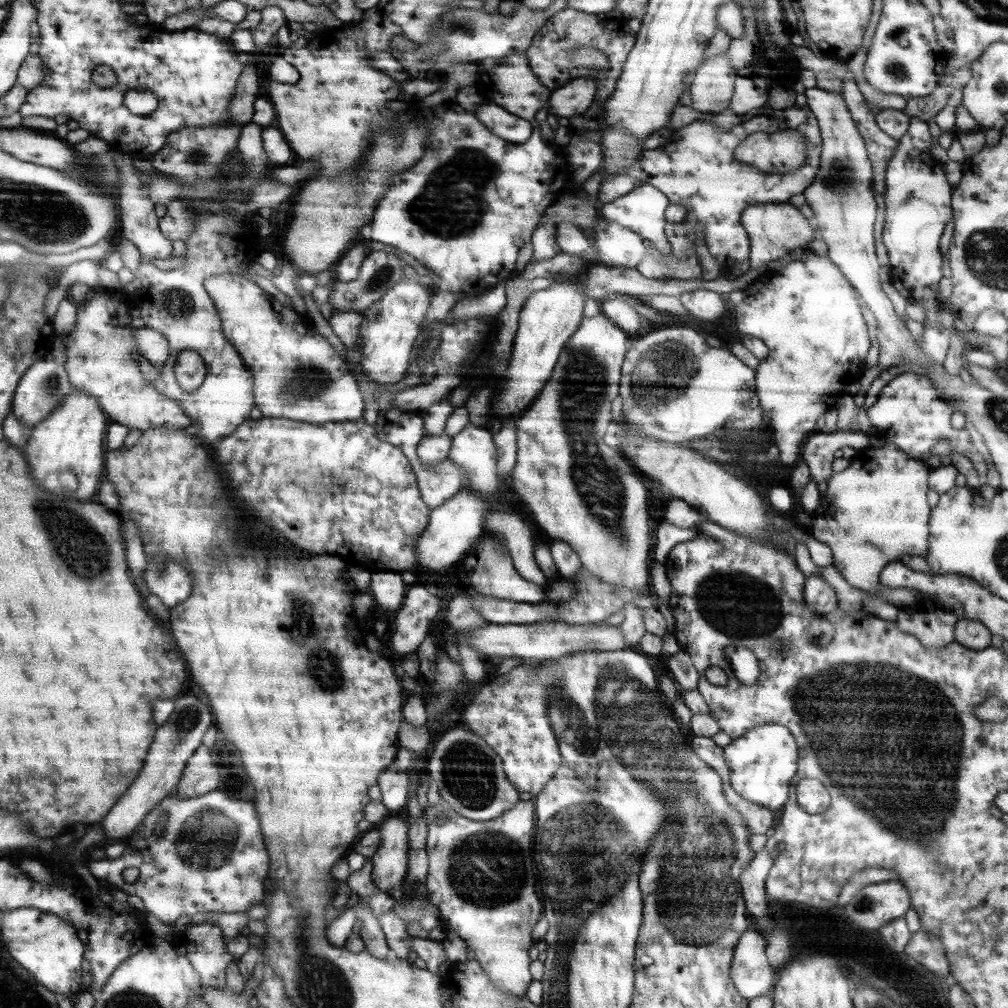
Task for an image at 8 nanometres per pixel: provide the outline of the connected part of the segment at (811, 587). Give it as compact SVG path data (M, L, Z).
M812 574L808 577L805 597L806 604L818 616L827 617L838 609L836 592L821 578L821 574Z

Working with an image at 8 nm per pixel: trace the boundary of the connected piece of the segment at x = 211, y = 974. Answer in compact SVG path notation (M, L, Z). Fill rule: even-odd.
M204 922L189 925L179 934L177 942L186 948L186 956L197 969L204 987L226 989L226 968L230 962L237 962L226 949L224 933L218 925Z

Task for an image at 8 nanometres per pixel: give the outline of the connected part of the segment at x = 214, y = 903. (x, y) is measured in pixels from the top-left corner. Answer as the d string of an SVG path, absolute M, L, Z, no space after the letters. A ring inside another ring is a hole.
M218 790L199 797L180 797L174 791L146 815L144 824L134 831L129 841L122 858L89 861L92 875L98 880L111 882L126 895L139 896L146 910L164 924L174 923L180 916L192 917L197 912L247 912L264 900L264 881L269 876L270 858L252 802L232 800ZM154 830L161 831L160 837L155 837ZM126 868L139 868L140 874L135 883L124 881L122 872Z

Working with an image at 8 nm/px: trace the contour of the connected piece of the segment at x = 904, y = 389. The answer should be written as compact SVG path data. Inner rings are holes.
M912 372L897 375L886 384L879 384L879 395L876 402L871 402L864 408L870 416L870 423L887 440L894 442L902 452L906 452L914 460L922 460L932 468L940 468L942 462L938 455L930 453L931 448L940 440L950 442L958 454L963 455L970 448L970 434L962 428L952 428L952 406L946 400L940 400L941 394L931 385L930 378Z

